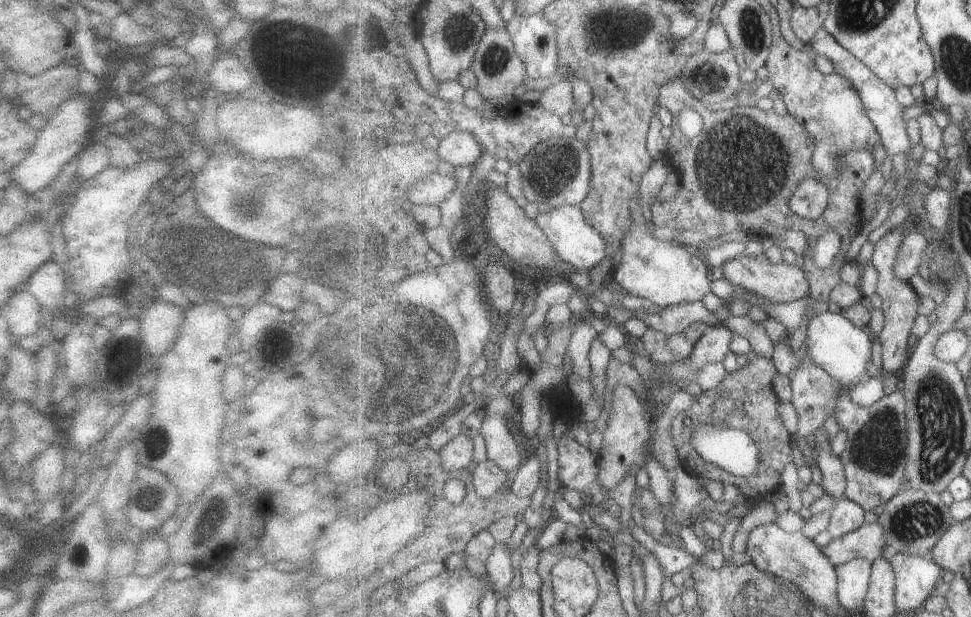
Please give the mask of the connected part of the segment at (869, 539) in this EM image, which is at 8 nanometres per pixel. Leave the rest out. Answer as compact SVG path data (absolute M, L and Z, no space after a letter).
M879 520L873 523L863 524L858 530L839 539L833 539L823 547L823 553L833 566L846 564L853 558L867 558L869 561L883 557L885 550L885 528Z

